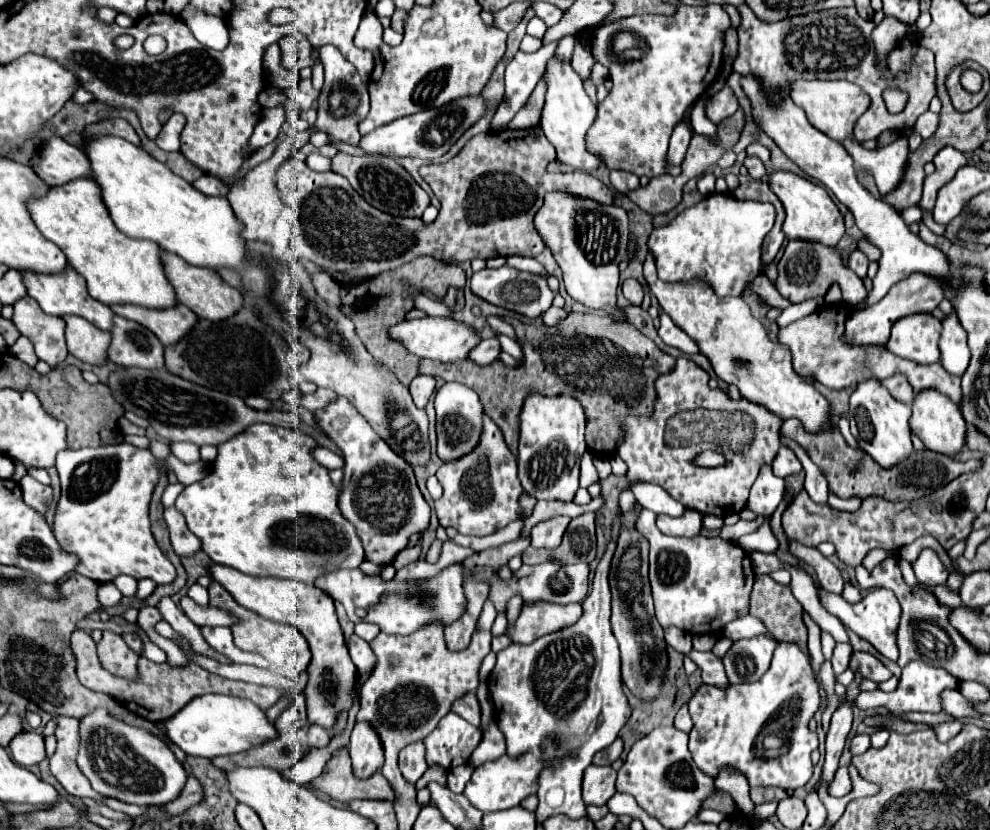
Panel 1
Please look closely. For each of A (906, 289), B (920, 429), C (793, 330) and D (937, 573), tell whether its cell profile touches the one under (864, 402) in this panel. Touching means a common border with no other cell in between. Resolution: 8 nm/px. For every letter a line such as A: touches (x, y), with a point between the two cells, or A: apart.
A: apart
B: touches (908, 420)
C: touches (869, 379)
D: apart

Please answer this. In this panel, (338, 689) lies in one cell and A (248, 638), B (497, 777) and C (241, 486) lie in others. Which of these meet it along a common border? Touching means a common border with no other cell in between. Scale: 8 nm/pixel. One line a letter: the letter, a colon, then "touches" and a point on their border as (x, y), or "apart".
A: touches (267, 618)
B: apart
C: touches (262, 576)

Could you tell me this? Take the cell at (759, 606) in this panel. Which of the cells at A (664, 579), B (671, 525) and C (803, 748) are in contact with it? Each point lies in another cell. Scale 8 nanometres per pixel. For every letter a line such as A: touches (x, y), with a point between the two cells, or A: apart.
A: touches (750, 594)
B: apart
C: touches (792, 641)

